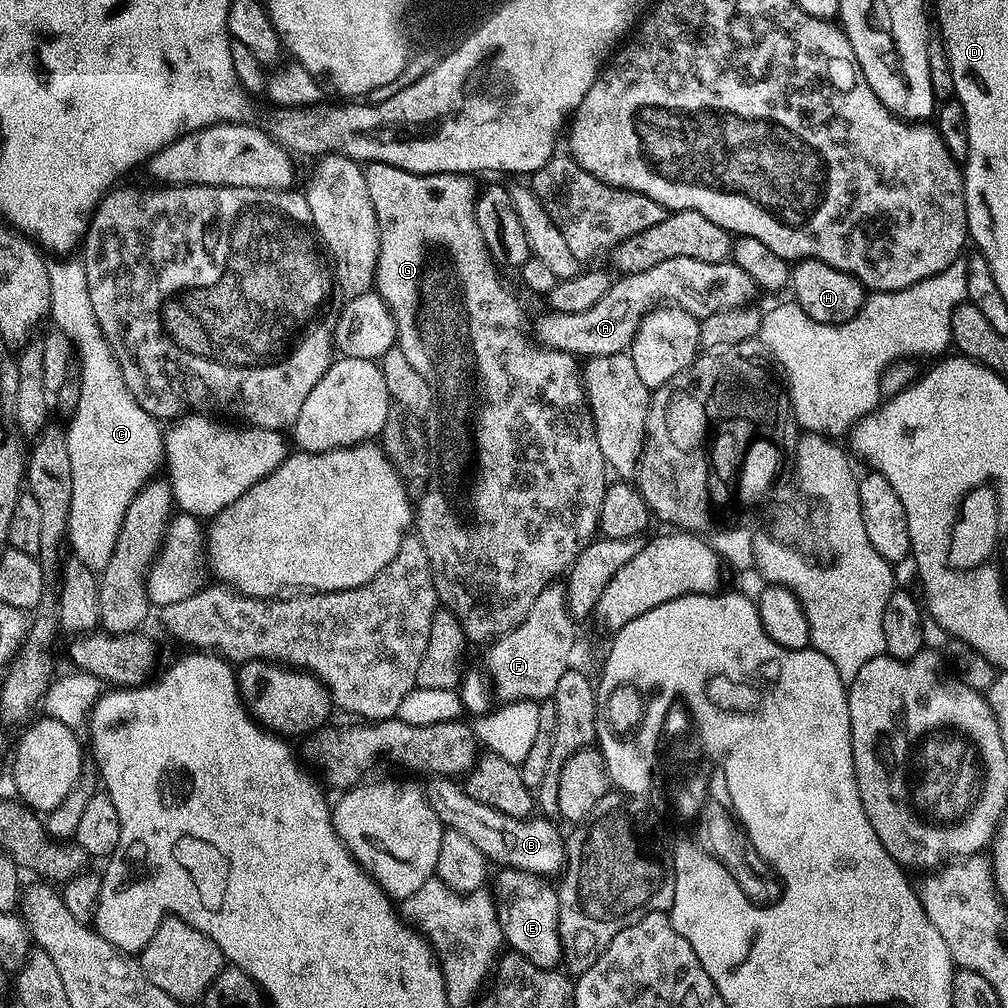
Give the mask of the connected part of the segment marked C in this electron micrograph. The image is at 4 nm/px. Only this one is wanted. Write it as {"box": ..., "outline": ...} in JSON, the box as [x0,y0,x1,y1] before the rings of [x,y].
{"box":[49,263,164,570],"outline":[[[49,263],[50,320],[59,331],[70,338],[78,357],[78,373],[81,380],[76,412],[67,425],[70,450],[70,522],[68,539],[71,555],[93,570],[99,570],[110,562],[110,554],[116,545],[126,510],[141,488],[161,471],[164,458],[164,438],[161,425],[146,414],[142,406],[130,394],[114,358],[114,350],[106,342],[94,318],[94,305],[90,303],[90,286],[86,282],[83,263]]]}

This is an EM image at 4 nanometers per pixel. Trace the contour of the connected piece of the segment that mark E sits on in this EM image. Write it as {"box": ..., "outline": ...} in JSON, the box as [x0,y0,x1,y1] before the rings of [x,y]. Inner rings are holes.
{"box":[498,871,564,968],"outline":[[[501,871],[498,904],[502,909],[502,927],[507,947],[524,956],[539,968],[557,967],[561,963],[564,947],[560,944],[560,898],[541,877],[531,872]]]}

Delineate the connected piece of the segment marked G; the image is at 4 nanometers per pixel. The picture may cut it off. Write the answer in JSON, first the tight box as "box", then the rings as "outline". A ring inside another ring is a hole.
{"box":[364,164,610,646],"outline":[[[368,164],[364,168],[364,177],[366,178],[366,190],[370,190],[370,202],[374,202],[374,214],[378,218],[378,226],[380,227],[380,257],[376,263],[374,288],[392,310],[393,318],[397,324],[396,339],[398,346],[402,350],[402,354],[406,354],[406,359],[410,361],[410,366],[414,366],[414,370],[418,370],[418,374],[422,374],[422,378],[426,378],[426,382],[432,391],[432,411],[426,417],[426,423],[428,425],[423,425],[422,428],[424,438],[428,442],[428,482],[419,493],[419,496],[421,495],[420,504],[418,500],[414,508],[414,532],[415,535],[419,536],[422,546],[426,550],[426,558],[432,567],[432,581],[436,587],[439,603],[447,611],[456,615],[464,631],[464,636],[468,639],[469,645],[475,646],[475,644],[484,643],[484,645],[487,645],[489,642],[504,636],[510,630],[514,630],[524,621],[526,614],[530,614],[530,610],[534,606],[534,598],[538,598],[538,594],[542,594],[544,588],[553,582],[559,581],[567,573],[568,569],[572,567],[572,564],[578,558],[578,554],[582,554],[582,550],[586,550],[588,543],[597,535],[600,527],[600,511],[603,506],[605,489],[608,488],[610,480],[604,477],[606,465],[602,458],[602,450],[598,446],[596,428],[592,425],[592,413],[586,410],[586,393],[582,379],[582,368],[578,363],[577,357],[570,355],[569,352],[559,352],[553,348],[543,347],[536,342],[528,344],[527,338],[516,329],[520,324],[519,318],[516,317],[520,312],[520,308],[512,301],[511,294],[504,289],[504,284],[500,281],[499,274],[496,273],[498,271],[497,265],[494,263],[490,253],[488,253],[488,247],[482,238],[482,230],[478,230],[478,222],[476,221],[478,187],[476,188],[475,182],[472,181],[475,179],[471,175],[458,172],[435,172],[434,174],[426,174],[424,176],[421,172],[407,172],[389,164]]]}

